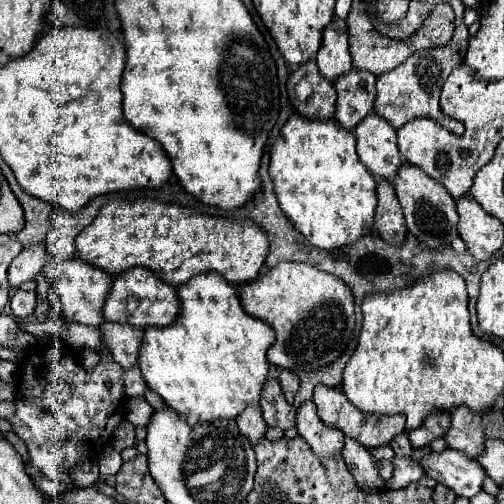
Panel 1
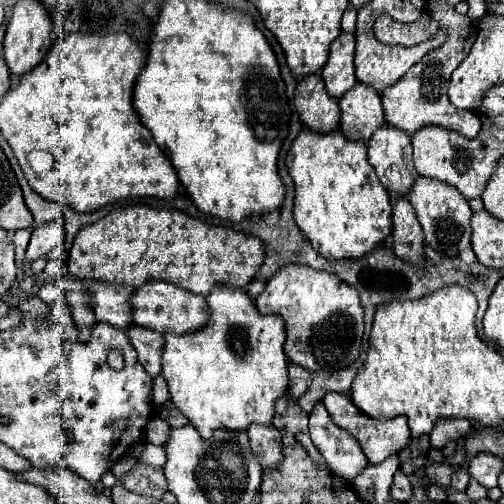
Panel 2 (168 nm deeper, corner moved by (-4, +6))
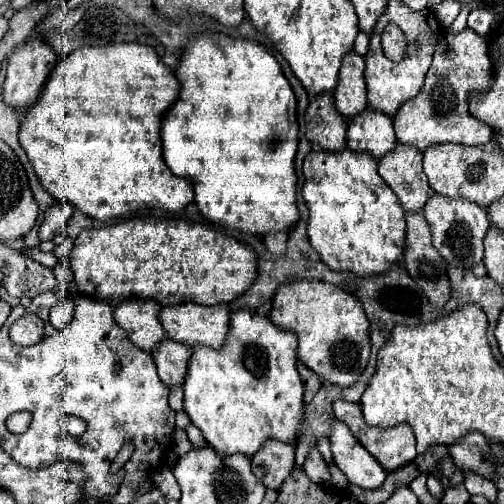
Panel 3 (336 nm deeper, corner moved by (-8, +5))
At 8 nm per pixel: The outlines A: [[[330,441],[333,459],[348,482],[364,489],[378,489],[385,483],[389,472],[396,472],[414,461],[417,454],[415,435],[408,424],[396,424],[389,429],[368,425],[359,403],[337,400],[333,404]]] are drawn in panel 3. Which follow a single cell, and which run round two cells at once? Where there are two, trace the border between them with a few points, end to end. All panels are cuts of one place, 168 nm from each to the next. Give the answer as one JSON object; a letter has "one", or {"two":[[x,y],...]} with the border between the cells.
{"A":{"two":[[334,419],[343,422],[349,428],[351,434],[388,472]]}}

